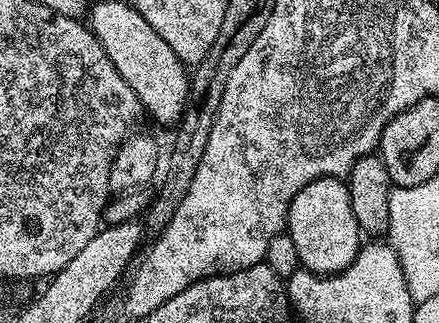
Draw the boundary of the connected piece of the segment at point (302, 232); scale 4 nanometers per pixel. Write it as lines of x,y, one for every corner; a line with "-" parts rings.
332,177
314,179
304,185
296,197
292,197
286,214
286,231
292,237
292,245
296,245
299,264
317,275
334,275
337,271
343,271
357,257
358,249
364,243
364,232
356,221
356,213
352,213
352,201
345,182

